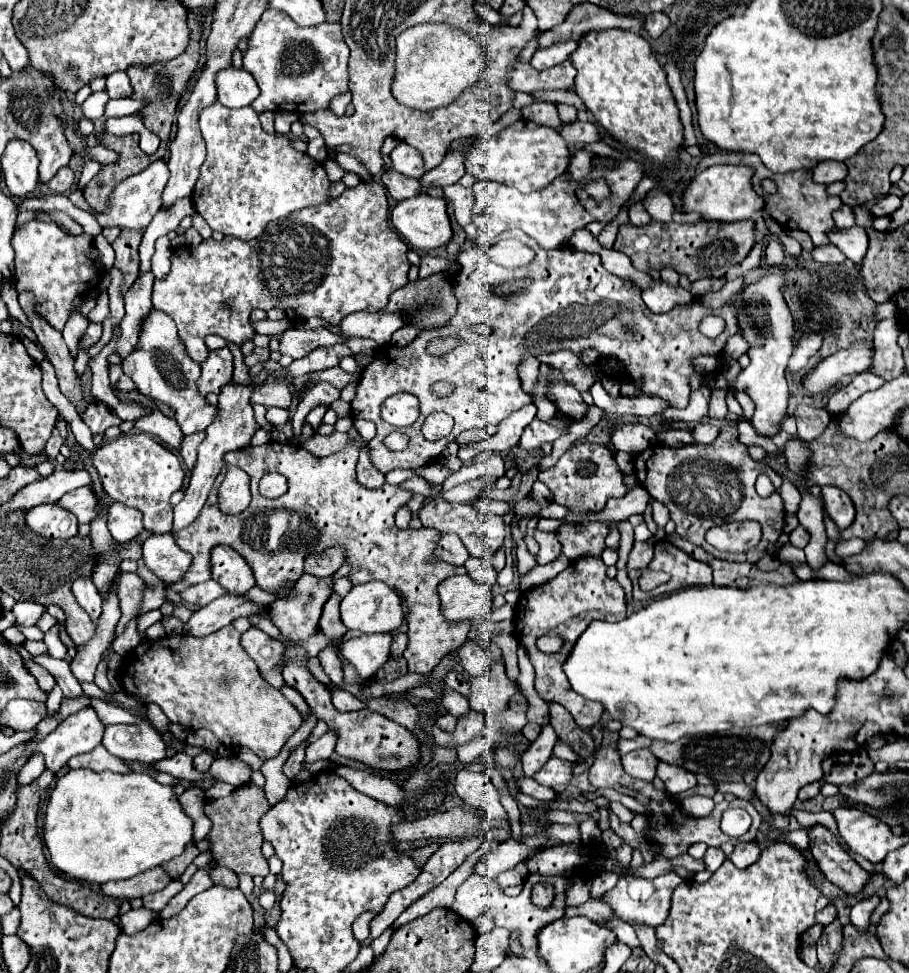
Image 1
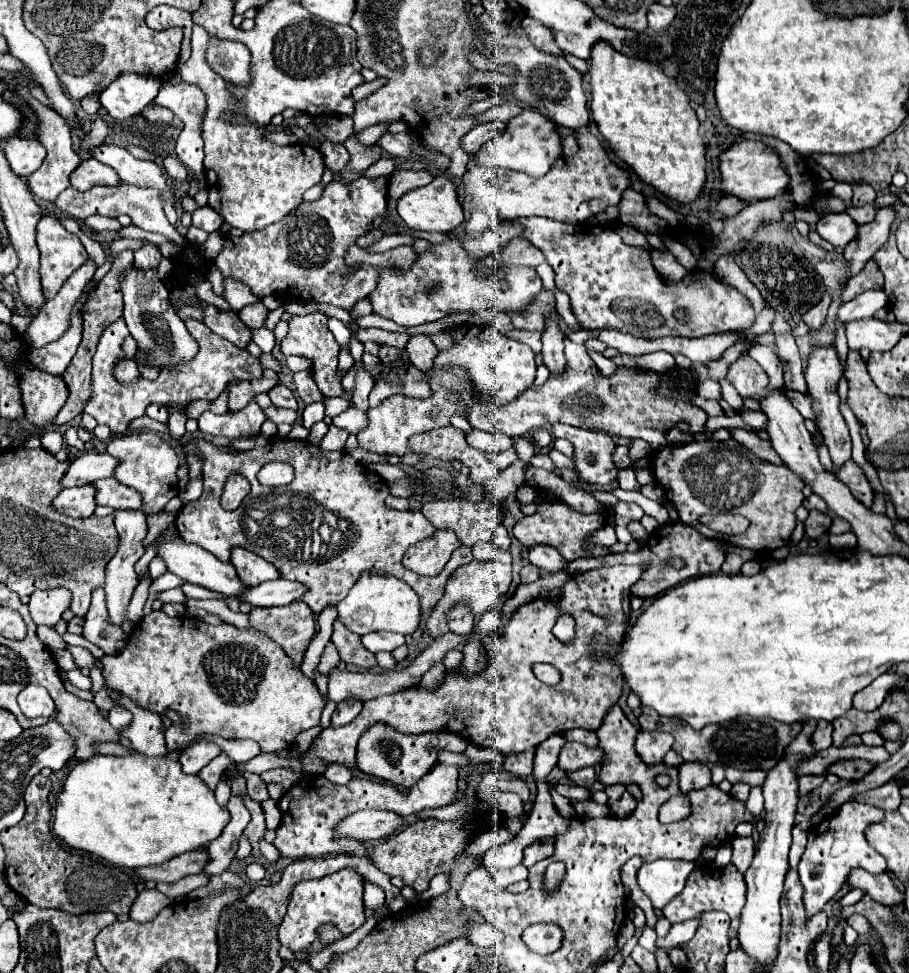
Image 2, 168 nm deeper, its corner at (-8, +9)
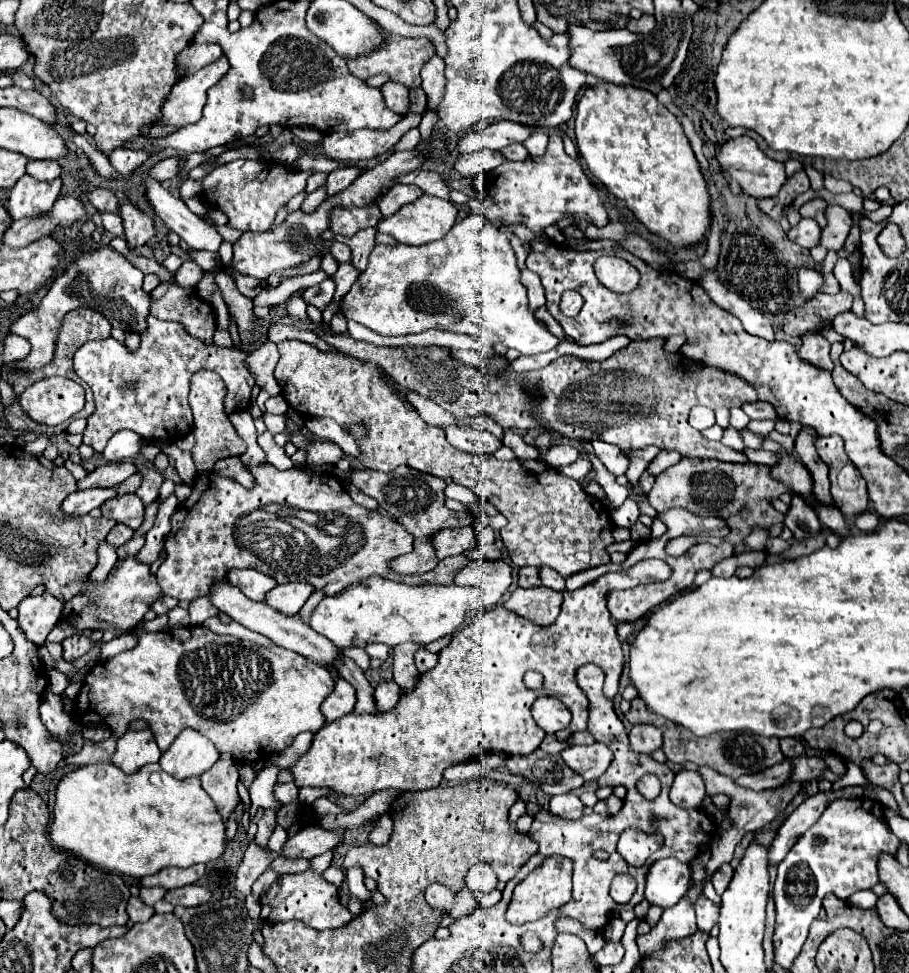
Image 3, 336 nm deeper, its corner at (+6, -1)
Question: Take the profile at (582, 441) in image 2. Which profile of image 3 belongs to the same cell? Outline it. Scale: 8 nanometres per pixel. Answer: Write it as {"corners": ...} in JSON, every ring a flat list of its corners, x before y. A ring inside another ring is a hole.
{"corners":[[554,444,548,448,548,452,544,454,544,460,546,464,558,468,558,466,566,466,566,464,572,464,580,458,580,450,578,448,572,448,570,444]]}

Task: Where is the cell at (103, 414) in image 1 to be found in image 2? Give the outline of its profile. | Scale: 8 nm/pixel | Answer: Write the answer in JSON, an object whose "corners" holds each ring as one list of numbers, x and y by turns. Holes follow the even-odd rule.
{"corners":[[118,318,116,322,112,322,104,330,104,334,102,334,102,338,98,342,96,354,92,358,92,364,94,364,94,372,92,372,92,396,84,404,84,412,90,414,90,416,94,416,98,420,98,424,108,424,114,434,124,434,128,422,134,420,134,418,138,418,138,416,144,416,146,406,152,404,152,402,166,406,170,402,190,404,192,400,198,400,198,398,216,400,224,392,226,384,232,378,254,380,254,378,260,378,262,376,260,360,254,358,248,350,242,350,242,348,234,346,232,342,228,342,228,340,212,334,204,326,204,322,186,320,186,326,194,334,196,342,200,344,200,352,196,354,196,358,192,360,192,364,188,364,188,366,176,366,172,370,160,370,160,376,154,382,140,378,136,384,124,386,124,384,120,384,114,378,112,370,114,370,114,364,118,362,118,358,124,358,122,342,128,336,128,328,126,328,124,318]]}

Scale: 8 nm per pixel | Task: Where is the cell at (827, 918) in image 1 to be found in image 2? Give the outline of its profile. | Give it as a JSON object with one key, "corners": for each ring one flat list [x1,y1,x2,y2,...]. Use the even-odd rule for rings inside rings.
{"corners":[[852,914,852,916,848,918,848,924,850,924,860,936,864,936,864,934,870,932,870,924,868,924,868,920,866,920,864,916,860,916,860,914]]}

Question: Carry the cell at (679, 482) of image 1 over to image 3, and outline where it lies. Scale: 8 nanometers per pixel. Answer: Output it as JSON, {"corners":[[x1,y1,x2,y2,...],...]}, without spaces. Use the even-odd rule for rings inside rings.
{"corners":[[680,458,678,464,666,468,656,476,652,490,648,492,648,502,664,512,668,508,686,508,698,516,718,516,726,520,732,528,728,542,736,552,744,552,744,538,750,534,752,526,770,528,774,522,782,522,784,514,772,508,770,500,788,492,788,486,770,476,770,468,762,464,728,464,718,460,690,460]]}

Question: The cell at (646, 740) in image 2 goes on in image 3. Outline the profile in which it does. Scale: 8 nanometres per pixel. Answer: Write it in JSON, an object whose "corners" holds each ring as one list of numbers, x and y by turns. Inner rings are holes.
{"corners":[[636,724,630,730,630,744,636,752,652,754,662,746,662,732,652,724]]}

